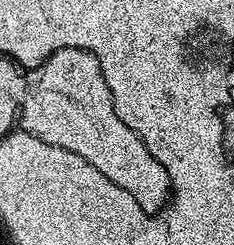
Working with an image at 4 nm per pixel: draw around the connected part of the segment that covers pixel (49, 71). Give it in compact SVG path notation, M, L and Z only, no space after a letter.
M64 46L55 50L42 65L29 69L26 77L25 100L18 117L23 133L51 146L66 148L66 152L74 152L86 164L94 164L106 180L130 192L147 214L156 215L164 209L171 189L166 168L158 164L144 141L118 120L102 68L90 51Z

